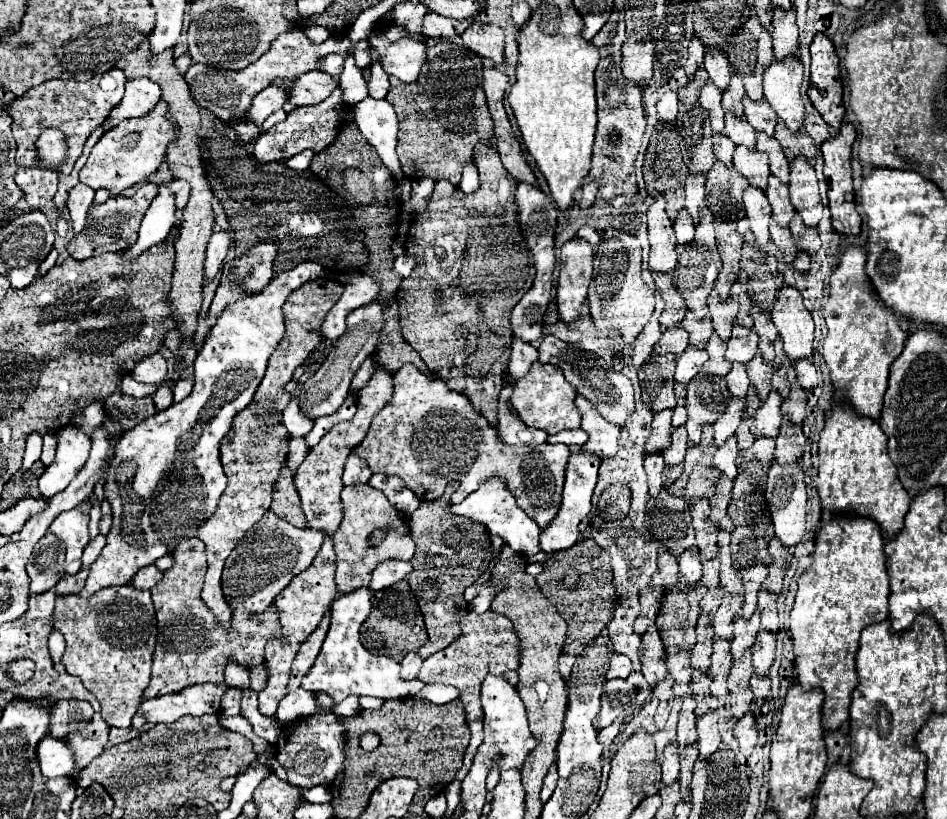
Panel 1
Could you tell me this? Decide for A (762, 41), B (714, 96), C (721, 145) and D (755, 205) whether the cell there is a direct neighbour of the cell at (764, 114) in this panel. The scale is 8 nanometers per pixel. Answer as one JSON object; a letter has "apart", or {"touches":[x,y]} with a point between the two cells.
{"A":{"touches":[753,99]},"B":"apart","C":"apart","D":"apart"}

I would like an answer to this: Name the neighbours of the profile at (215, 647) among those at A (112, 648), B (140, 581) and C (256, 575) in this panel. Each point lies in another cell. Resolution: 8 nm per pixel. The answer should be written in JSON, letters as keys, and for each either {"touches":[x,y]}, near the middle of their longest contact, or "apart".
{"A":{"touches":[154,645]},"B":{"touches":[160,581]},"C":{"touches":[253,610]}}

